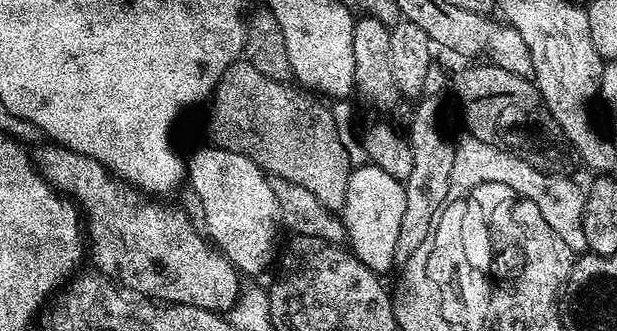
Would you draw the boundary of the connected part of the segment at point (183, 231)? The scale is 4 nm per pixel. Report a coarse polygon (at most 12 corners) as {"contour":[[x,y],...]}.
{"contour":[[51,142],[33,160],[87,200],[89,256],[155,302],[226,313],[241,273],[175,208]]}

